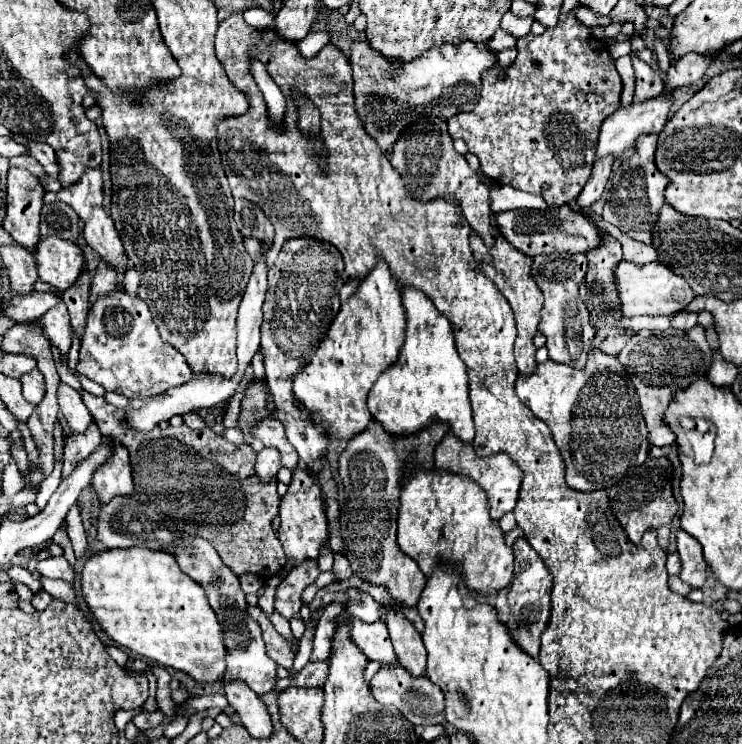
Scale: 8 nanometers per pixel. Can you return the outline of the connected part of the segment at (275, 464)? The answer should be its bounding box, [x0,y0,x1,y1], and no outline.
[256,447,282,481]

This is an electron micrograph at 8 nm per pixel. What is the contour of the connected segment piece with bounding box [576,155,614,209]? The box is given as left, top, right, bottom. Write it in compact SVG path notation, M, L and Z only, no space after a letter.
M606 155L606 157L602 157L602 159L598 159L598 161L594 163L592 175L590 175L586 187L582 189L580 197L576 199L580 207L588 209L594 201L598 201L598 199L602 197L604 187L606 187L608 179L610 179L610 173L612 173L612 165L614 165L614 157L612 157L612 155Z

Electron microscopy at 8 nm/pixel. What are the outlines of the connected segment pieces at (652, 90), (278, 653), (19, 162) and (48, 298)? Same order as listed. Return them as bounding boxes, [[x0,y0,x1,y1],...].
[[632,51,664,101],[248,605,296,669],[10,157,44,177],[4,291,60,323]]

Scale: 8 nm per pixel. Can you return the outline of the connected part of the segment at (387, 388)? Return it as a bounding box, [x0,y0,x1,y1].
[368,287,474,443]

